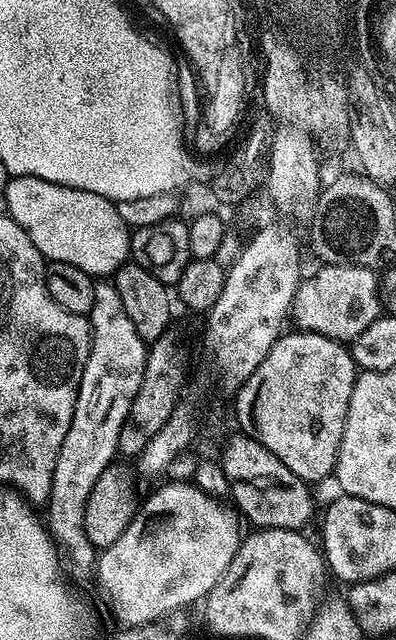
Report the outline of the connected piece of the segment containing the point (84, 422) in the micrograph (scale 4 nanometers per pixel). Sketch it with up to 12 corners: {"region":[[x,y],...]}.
{"region":[[97,281],[92,347],[46,503],[65,575],[93,573],[83,516],[113,465],[148,350]]}

